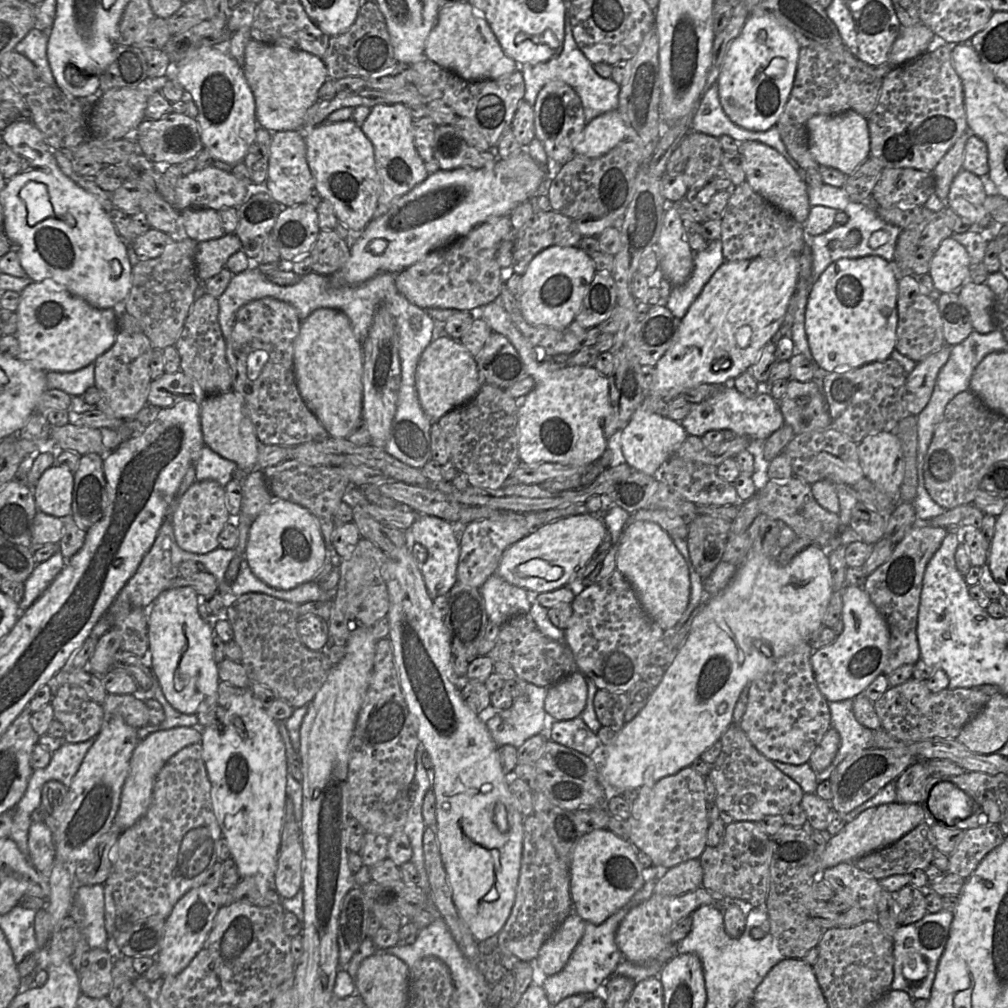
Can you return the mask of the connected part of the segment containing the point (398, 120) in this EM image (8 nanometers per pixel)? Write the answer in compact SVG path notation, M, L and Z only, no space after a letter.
M400 103L375 105L361 125L361 129L375 150L376 169L380 178L377 212L384 214L398 198L424 181L429 174L415 148L413 118L405 105Z

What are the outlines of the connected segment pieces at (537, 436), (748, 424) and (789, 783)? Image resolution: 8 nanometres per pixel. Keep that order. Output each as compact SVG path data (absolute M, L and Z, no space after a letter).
M491 302L480 306L481 318L493 332L505 336L518 352L527 376L534 379L533 389L524 397L514 398L517 401L518 423L518 457L520 462L537 464L556 462L568 466L589 466L599 460L605 453L607 442L618 430L618 419L613 413L609 401L609 381L592 366L568 366L554 361L538 361L534 355L534 347L521 334L511 321L503 306Z
M768 383L758 384L756 396L749 398L740 394L732 384L727 384L707 400L698 404L691 403L689 414L680 422L688 435L702 437L711 430L732 430L737 436L748 436L750 444L746 450L754 458L754 473L751 479L757 491L769 481L767 471L770 461L764 458L765 440L784 425L779 401L770 396L769 389Z
M731 723L720 738L722 750L712 764L709 777L716 789L715 804L719 816L726 825L739 821L758 822L767 815L783 815L791 807L799 805L804 795L801 787L790 777L782 773L772 762L760 754L750 742L739 723Z

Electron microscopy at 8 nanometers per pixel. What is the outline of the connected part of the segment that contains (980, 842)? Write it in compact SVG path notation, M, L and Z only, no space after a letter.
M991 824L964 831L963 838L949 855L948 871L967 879L982 859L1005 839L999 825Z

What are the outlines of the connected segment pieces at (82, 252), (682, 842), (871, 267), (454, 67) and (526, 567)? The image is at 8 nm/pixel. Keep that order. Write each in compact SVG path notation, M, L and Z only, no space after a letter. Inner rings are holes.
M31 120L12 122L1 131L1 136L4 146L30 161L26 171L20 171L7 180L1 193L5 233L12 248L17 249L20 265L27 276L33 282L51 279L95 308L120 308L131 290L132 266L126 246L106 211L91 193L61 171L55 159L55 151ZM66 214L74 217L75 225L70 226L65 222Z
M691 767L658 780L652 786L639 788L638 797L631 804L628 840L646 853L652 865L671 868L682 862L698 859L707 847L709 821L705 798L705 780Z
M880 256L841 258L831 263L811 287L805 310L805 332L816 364L826 372L847 371L885 361L896 346L898 326L898 272L892 262Z
M470 2L440 8L424 56L467 81L496 80L518 70L516 61L504 53L489 24Z
M575 514L545 524L530 532L503 553L496 574L532 595L566 586L576 572L594 557L606 536L606 527L592 514Z

